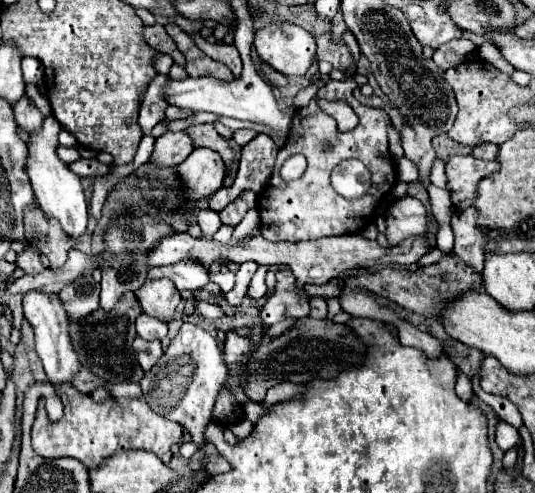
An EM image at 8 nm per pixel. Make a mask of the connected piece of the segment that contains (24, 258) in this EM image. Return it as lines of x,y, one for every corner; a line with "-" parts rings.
24,249
18,257
16,257
16,265
20,269
24,269
28,275
36,275
36,273
42,273
44,271
44,265
40,261
40,255
32,249

